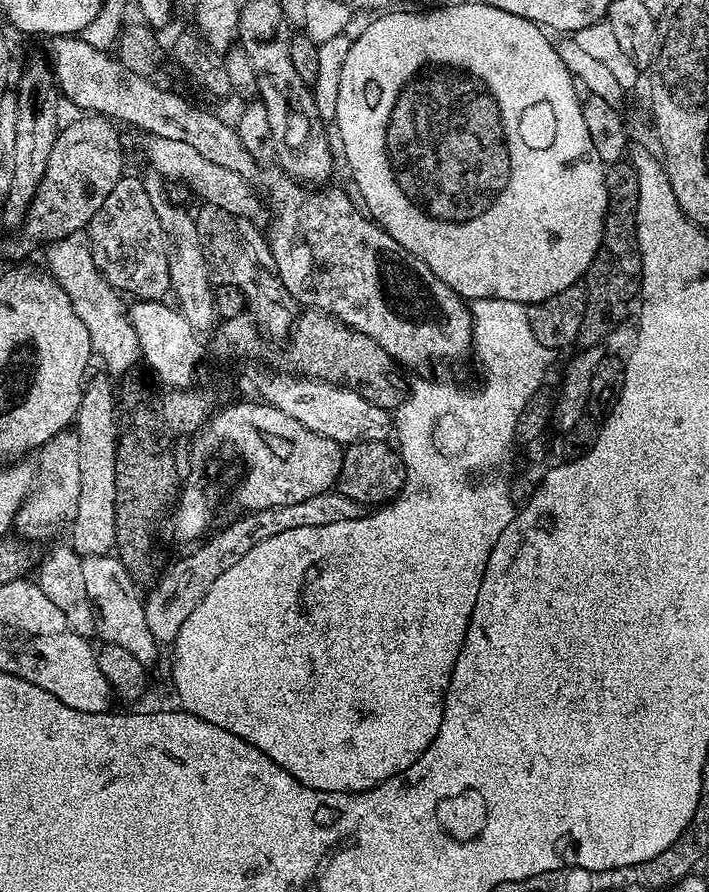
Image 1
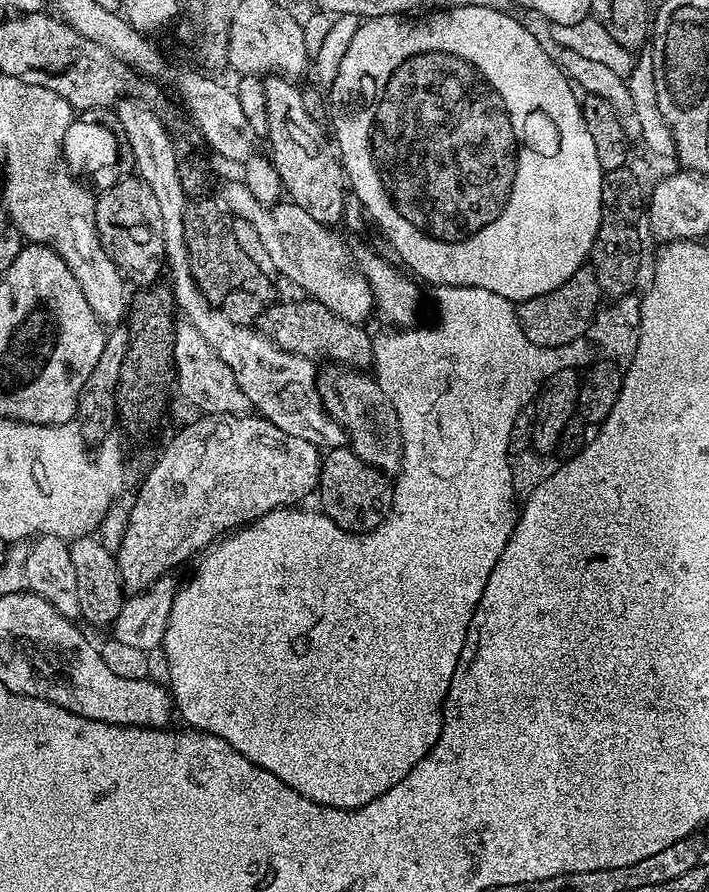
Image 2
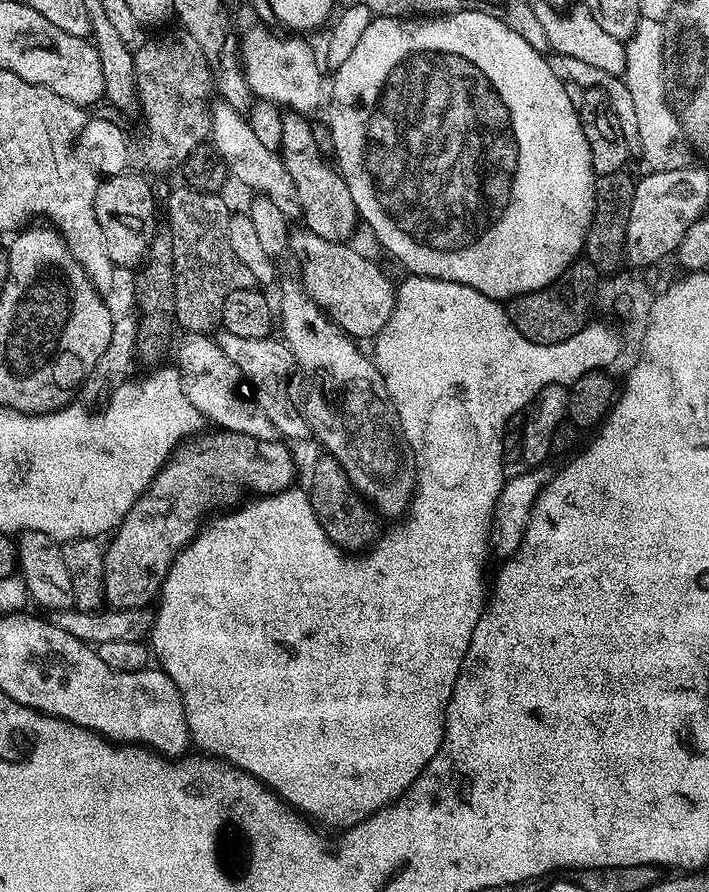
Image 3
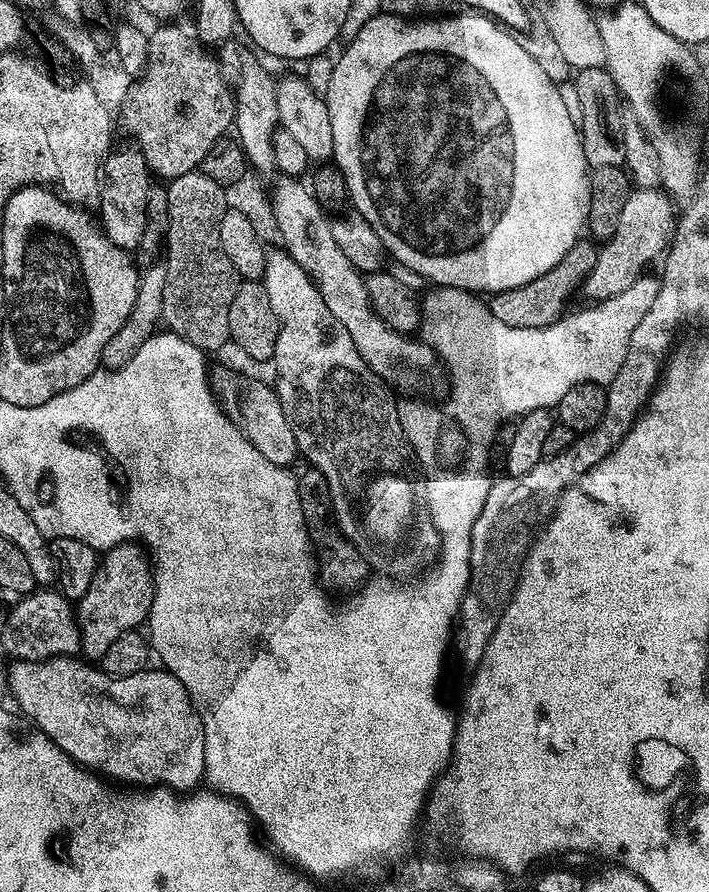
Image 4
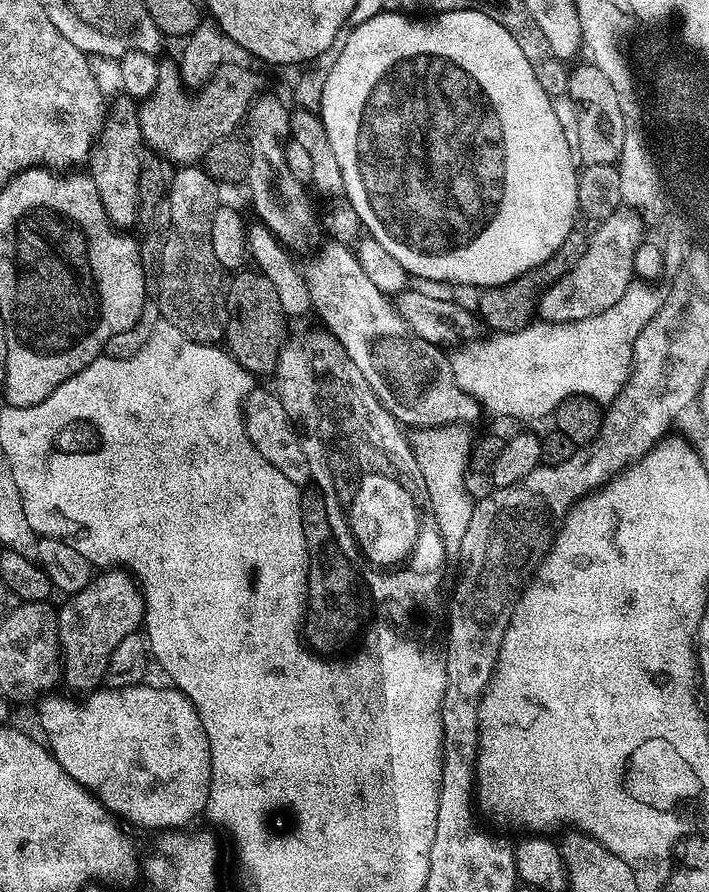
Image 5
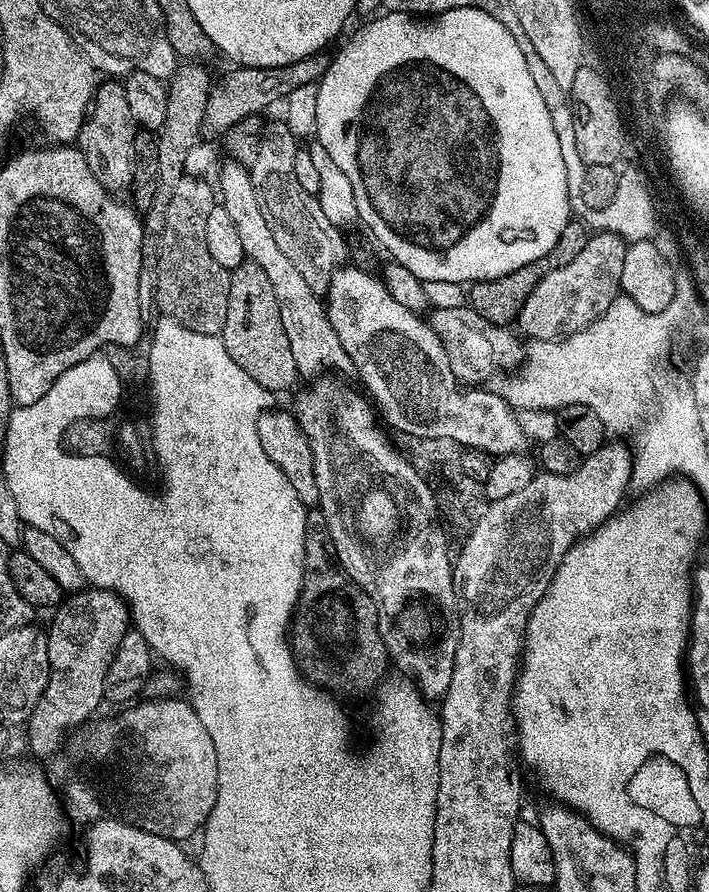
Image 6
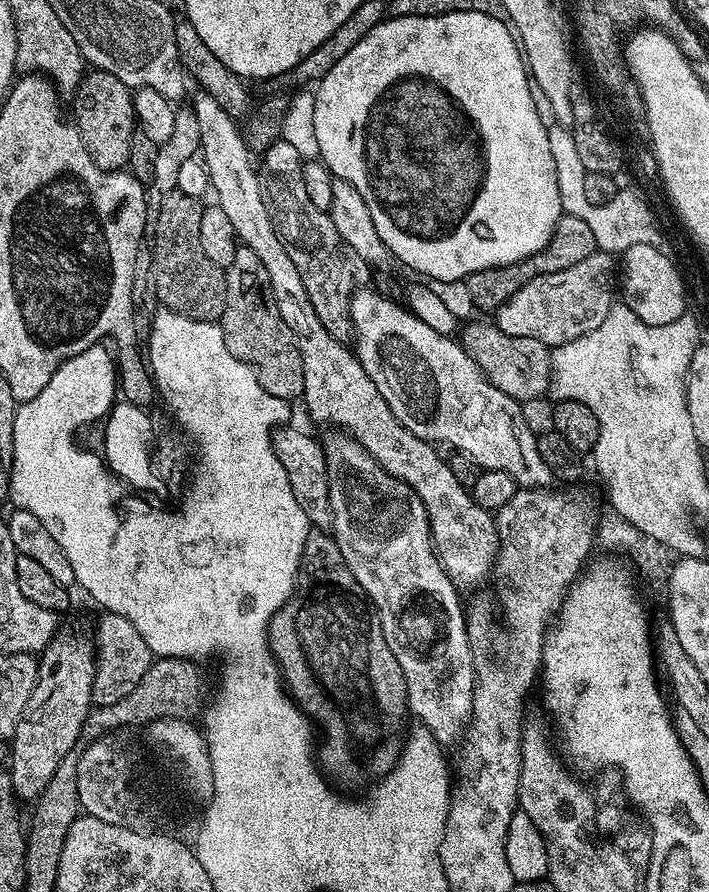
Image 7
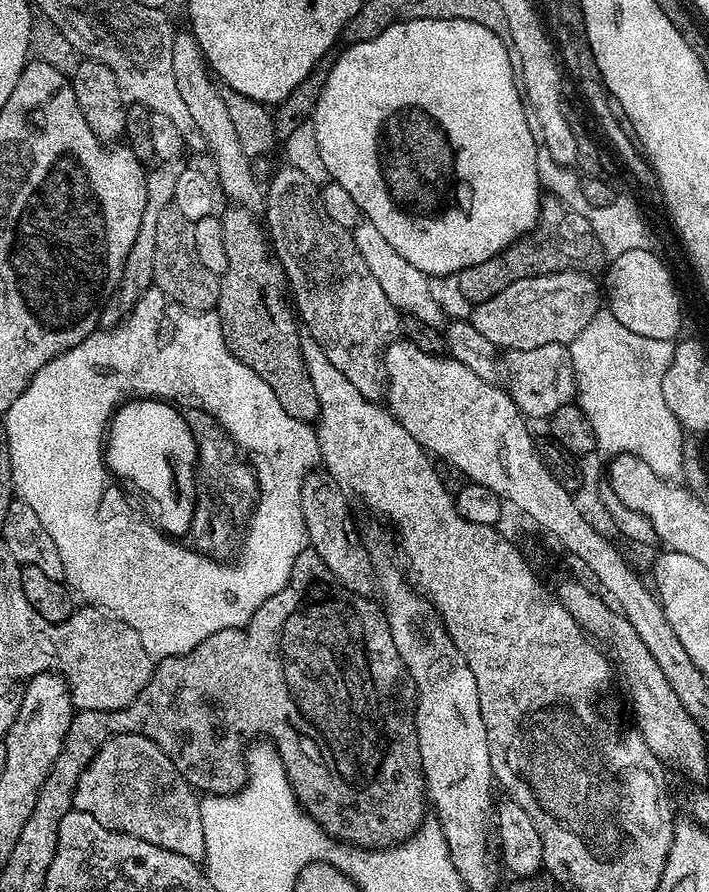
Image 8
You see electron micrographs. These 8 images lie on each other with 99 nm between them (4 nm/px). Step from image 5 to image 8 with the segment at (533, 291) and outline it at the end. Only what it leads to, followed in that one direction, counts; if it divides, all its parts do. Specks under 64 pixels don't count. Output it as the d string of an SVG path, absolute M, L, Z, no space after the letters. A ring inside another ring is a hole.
M564 206L557 209L557 212L552 212L549 216L547 213L527 236L509 248L502 249L497 256L491 256L486 262L478 262L474 266L466 266L458 273L458 286L474 306L494 298L494 294L502 294L506 286L522 278L576 270L588 266L584 264L590 263L596 255L601 255L601 246L590 220Z

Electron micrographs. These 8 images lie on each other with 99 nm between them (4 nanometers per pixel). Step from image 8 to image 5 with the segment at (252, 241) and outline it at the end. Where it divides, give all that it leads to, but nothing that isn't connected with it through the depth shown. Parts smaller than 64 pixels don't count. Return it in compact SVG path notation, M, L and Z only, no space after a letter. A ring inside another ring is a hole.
M240 270L231 277L228 284L228 324L225 326L224 340L227 351L235 358L253 377L260 378L267 374L275 373L276 363L280 357L280 349L284 347L286 331L284 320L286 314L278 302L278 290L270 278L266 278L259 270Z

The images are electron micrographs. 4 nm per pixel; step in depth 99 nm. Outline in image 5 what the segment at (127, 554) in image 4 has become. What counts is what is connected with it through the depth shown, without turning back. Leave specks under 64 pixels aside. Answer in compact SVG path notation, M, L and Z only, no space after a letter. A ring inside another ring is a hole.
M104 570L93 575L92 582L80 592L73 592L67 597L64 605L58 608L58 627L62 647L62 676L68 679L74 688L92 690L105 679L108 671L108 659L114 654L118 642L132 632L137 631L144 623L144 594L135 579L124 570Z

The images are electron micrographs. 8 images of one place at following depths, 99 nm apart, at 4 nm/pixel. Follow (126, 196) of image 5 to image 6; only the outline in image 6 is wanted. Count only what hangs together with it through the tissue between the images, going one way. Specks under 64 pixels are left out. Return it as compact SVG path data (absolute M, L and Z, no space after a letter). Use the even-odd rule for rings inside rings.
M108 78L97 87L96 95L84 117L84 125L78 137L86 162L90 166L90 174L102 182L102 186L110 193L131 189L132 163L134 162L134 142L138 135L138 125L134 114L130 114L130 106L126 102L126 90L123 83L116 78Z

